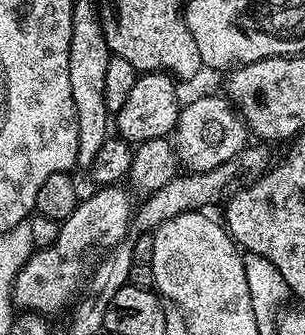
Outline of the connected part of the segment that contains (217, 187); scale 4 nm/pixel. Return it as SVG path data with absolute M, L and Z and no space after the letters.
M263 145L258 146L248 146L239 156L237 163L223 164L219 168L213 168L211 172L180 174L171 183L161 187L159 191L148 194L144 198L145 203L136 208L133 219L130 221L130 230L134 234L149 233L155 231L165 221L178 217L180 213L206 208L205 205L211 205L218 200L219 203L226 196L225 191L229 187L229 182L236 177L237 167L240 166L251 177L260 176L269 167L271 158L269 158L269 153L266 150L268 148Z

